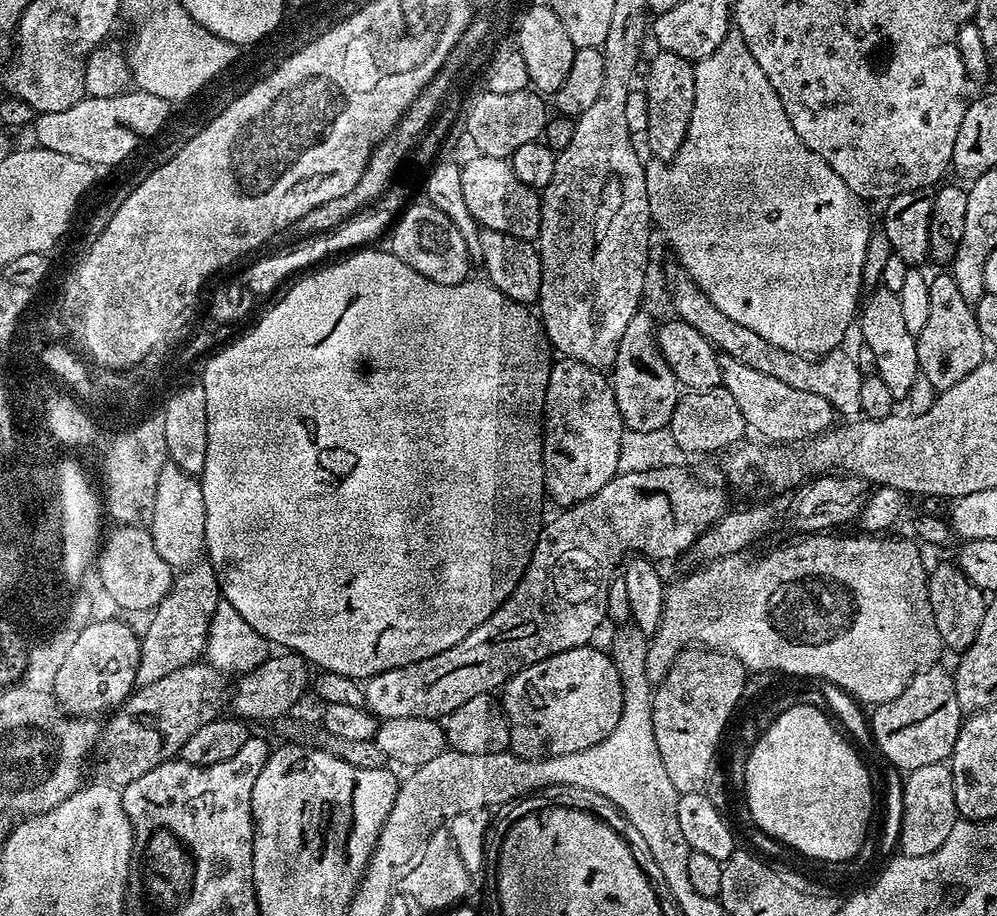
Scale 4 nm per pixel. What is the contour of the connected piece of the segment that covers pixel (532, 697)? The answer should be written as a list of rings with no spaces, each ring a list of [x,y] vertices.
[[[585,646],[554,654],[514,674],[502,689],[502,703],[510,728],[508,747],[511,752],[524,760],[544,760],[547,756],[574,754],[574,750],[598,746],[598,742],[618,726],[618,718],[622,718],[624,687],[611,655],[607,651],[599,652],[596,646]]]

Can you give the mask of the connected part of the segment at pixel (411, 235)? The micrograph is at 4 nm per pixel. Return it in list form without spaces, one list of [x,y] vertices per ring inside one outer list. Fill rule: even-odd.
[[[409,203],[396,217],[396,223],[392,225],[387,240],[387,251],[392,252],[394,258],[406,262],[410,270],[422,274],[422,278],[430,278],[430,282],[438,282],[442,286],[454,286],[469,279],[470,257],[466,244],[462,242],[462,234],[458,234],[454,222],[450,222],[450,218],[446,218],[446,214],[442,214],[442,210],[438,210],[433,204]]]

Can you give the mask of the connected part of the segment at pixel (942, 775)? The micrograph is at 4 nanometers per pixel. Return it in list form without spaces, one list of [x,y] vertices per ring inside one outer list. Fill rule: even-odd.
[[[947,763],[934,766],[918,766],[918,770],[903,777],[902,822],[899,851],[905,856],[934,854],[946,842],[950,830],[954,830],[958,819],[954,802],[952,770]]]

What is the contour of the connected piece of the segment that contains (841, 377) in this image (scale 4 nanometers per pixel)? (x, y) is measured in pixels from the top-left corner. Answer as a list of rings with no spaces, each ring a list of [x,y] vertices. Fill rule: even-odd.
[[[671,262],[664,268],[664,276],[668,279],[668,288],[672,291],[672,308],[675,315],[682,322],[686,322],[690,326],[694,326],[694,330],[698,330],[698,334],[702,334],[716,349],[717,353],[734,358],[737,362],[744,363],[745,366],[751,366],[753,370],[759,370],[761,374],[770,374],[770,378],[778,378],[778,382],[786,382],[786,386],[794,386],[794,390],[807,390],[809,394],[819,394],[821,398],[826,398],[826,402],[830,402],[830,406],[844,418],[856,418],[860,416],[860,407],[862,406],[861,391],[862,382],[865,373],[858,370],[855,355],[844,353],[844,350],[827,352],[824,356],[815,358],[810,356],[799,356],[793,352],[782,350],[778,346],[774,346],[770,342],[766,342],[766,338],[761,338],[759,334],[754,334],[754,330],[749,330],[747,326],[741,326],[739,322],[733,322],[730,318],[726,318],[726,314],[722,314],[722,310],[718,310],[718,306],[714,306],[714,302],[710,302],[710,298],[706,298],[706,294],[696,283],[694,278],[690,278],[690,274],[678,262]]]

